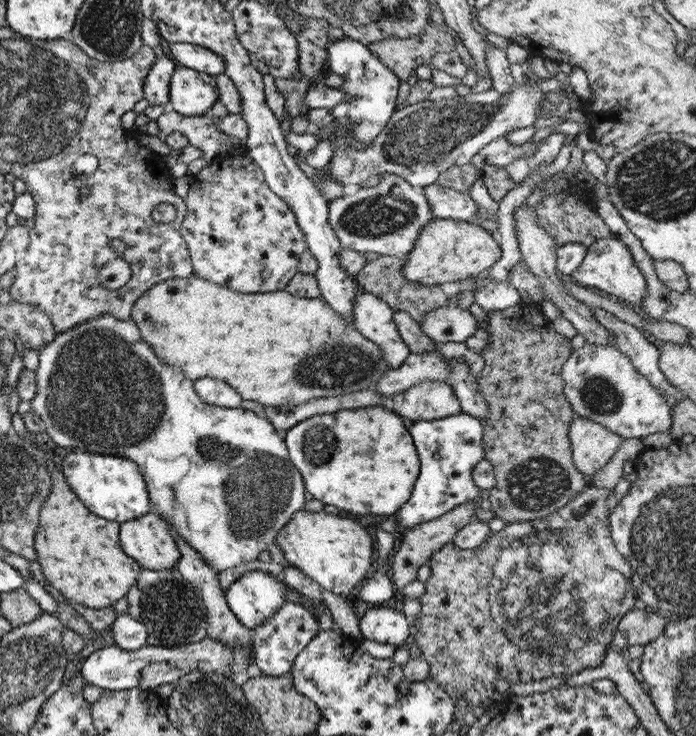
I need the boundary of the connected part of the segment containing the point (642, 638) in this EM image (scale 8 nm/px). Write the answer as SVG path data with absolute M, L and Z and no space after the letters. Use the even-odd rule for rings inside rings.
M633 608L623 614L616 630L625 638L627 647L645 646L663 632L666 622L666 619L659 617L652 610Z

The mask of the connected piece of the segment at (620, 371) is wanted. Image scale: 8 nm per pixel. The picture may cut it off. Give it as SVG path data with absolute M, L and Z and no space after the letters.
M584 344L575 349L563 363L561 380L564 382L563 394L575 416L597 422L624 440L633 442L655 432L666 432L671 426L671 409L667 407L663 395L633 368L625 354L613 346Z

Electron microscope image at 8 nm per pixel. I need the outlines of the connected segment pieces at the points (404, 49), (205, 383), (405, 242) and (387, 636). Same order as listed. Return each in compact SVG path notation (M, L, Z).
M428 23L423 28L423 33L420 36L409 39L389 38L379 42L371 42L366 45L366 48L370 56L381 62L383 67L391 70L391 73L395 74L399 82L407 81L409 75L414 72L416 67L426 64L436 53L448 53L455 50L453 39L446 32L441 26L436 25L434 28Z
M199 378L193 382L192 387L195 394L205 404L223 408L237 408L241 404L241 396L229 386L225 386L225 382L217 382L211 378Z
M384 174L377 186L359 188L353 195L343 195L327 202L329 227L341 249L351 249L367 256L409 254L422 226L432 219L429 203L420 188L410 186L393 174Z
M373 604L358 620L362 638L399 648L411 629L401 611L383 604Z

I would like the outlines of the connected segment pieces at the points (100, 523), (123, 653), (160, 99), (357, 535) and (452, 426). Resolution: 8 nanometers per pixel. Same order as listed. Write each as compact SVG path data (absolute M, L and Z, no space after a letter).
M47 456L46 466L51 478L51 491L41 504L34 552L43 577L61 597L89 608L103 608L125 597L135 583L141 567L119 547L118 523L91 514L63 478L61 471Z
M203 638L199 642L189 643L183 646L175 646L174 648L159 648L159 647L151 647L151 646L143 646L138 650L121 650L117 647L114 647L113 644L109 644L109 646L102 646L99 650L95 650L92 654L89 654L87 658L85 658L85 662L83 662L81 666L81 679L83 679L83 685L87 683L91 683L95 686L100 686L102 689L111 689L111 690L121 690L121 689L130 689L130 688L140 688L141 690L150 689L153 690L159 684L167 684L173 683L180 677L185 674L189 674L189 672L193 671L201 671L201 673L219 673L224 675L225 677L233 680L236 674L245 673L250 664L253 663L253 650L251 653L248 651L241 651L240 649L236 649L235 651L231 651L228 647L223 647L221 642L217 642L217 640L213 640L213 638Z
M168 53L156 58L145 76L142 86L142 98L147 101L148 106L168 106L168 85L171 74L176 70L176 62Z
M301 509L277 532L273 544L279 548L284 562L311 578L321 590L331 591L349 600L356 597L372 561L375 561L371 543L371 537L353 520L325 511Z
M459 412L445 418L413 421L408 431L420 465L410 497L393 514L397 519L397 526L413 528L421 522L441 517L461 503L479 499L481 489L471 480L474 464L485 458L481 448L483 428L479 419Z

